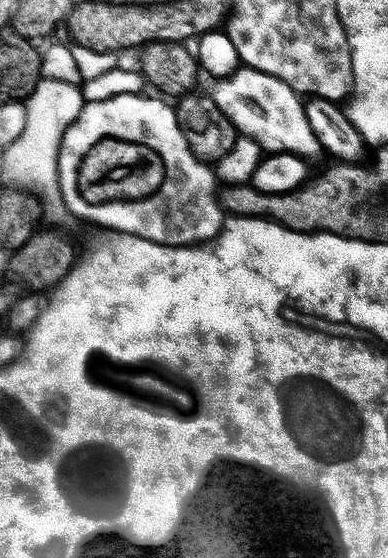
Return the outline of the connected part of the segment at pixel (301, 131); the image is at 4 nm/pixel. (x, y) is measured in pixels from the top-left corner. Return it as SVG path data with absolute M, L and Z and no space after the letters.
M241 67L219 81L211 96L227 117L234 121L242 136L252 138L270 150L299 154L306 159L312 158L312 153L322 152L322 143L310 125L306 104L289 84L248 67Z

